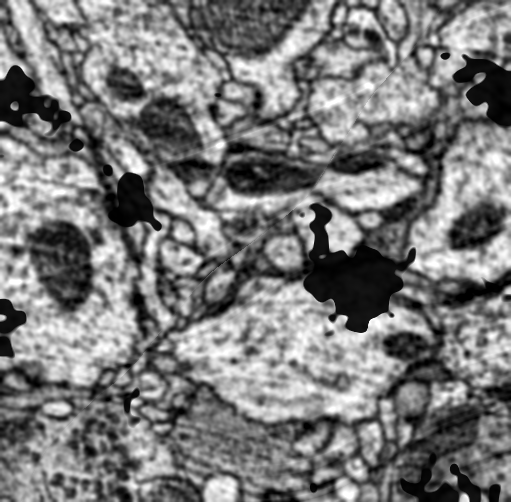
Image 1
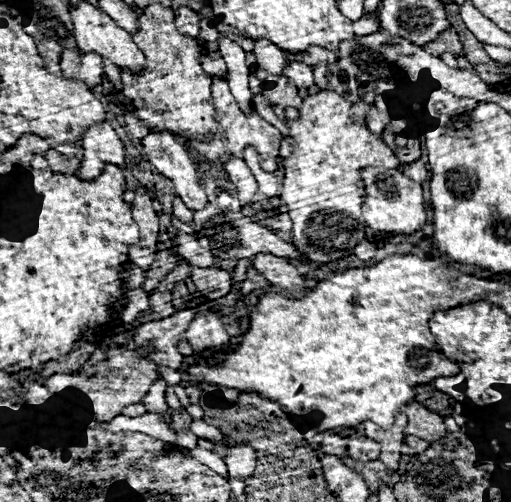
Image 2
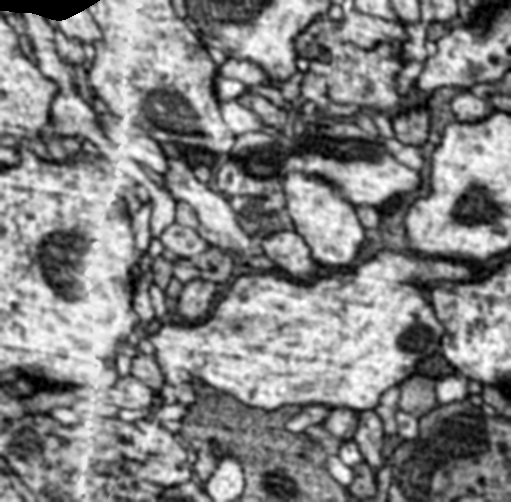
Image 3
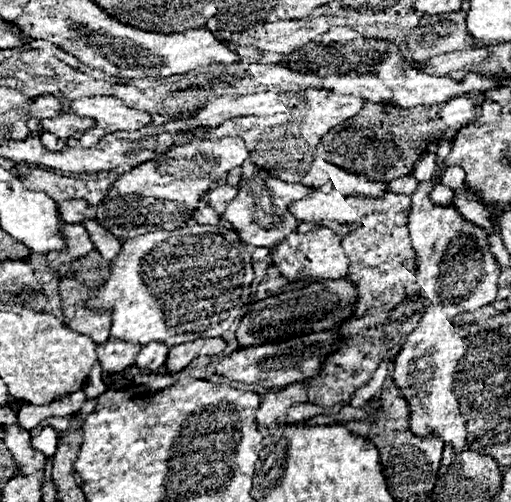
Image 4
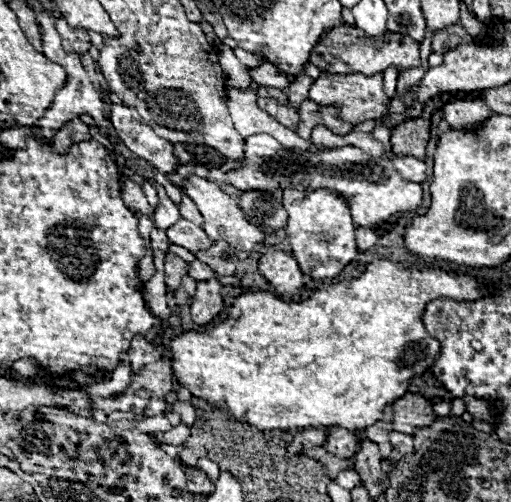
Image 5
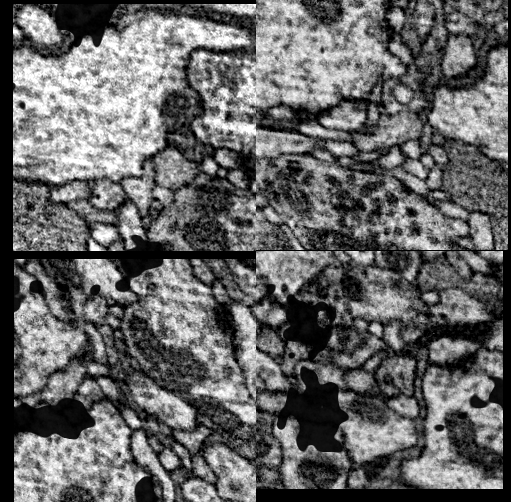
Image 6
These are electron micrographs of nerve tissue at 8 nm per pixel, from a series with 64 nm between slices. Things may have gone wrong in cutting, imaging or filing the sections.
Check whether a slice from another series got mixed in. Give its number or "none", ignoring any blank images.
4

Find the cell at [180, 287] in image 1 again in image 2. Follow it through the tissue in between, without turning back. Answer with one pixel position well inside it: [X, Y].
[213, 283]

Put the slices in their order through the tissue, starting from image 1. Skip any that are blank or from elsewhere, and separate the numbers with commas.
1, 3, 5, 6, 2

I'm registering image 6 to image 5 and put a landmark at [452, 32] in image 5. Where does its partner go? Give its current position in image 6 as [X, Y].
[443, 269]

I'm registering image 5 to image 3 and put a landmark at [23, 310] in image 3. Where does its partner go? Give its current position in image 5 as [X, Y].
[35, 301]

